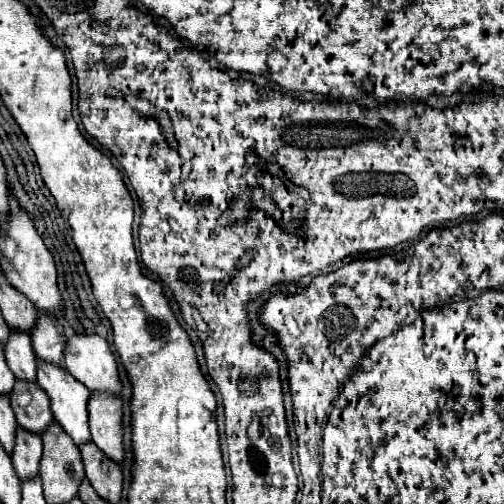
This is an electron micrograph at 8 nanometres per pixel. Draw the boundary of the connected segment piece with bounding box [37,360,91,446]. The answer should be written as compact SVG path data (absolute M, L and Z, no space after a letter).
M41 360L37 362L37 384L51 400L51 410L57 424L73 438L77 446L91 442L87 412L91 392L67 370L61 372L61 368L49 368L49 364L41 364Z

